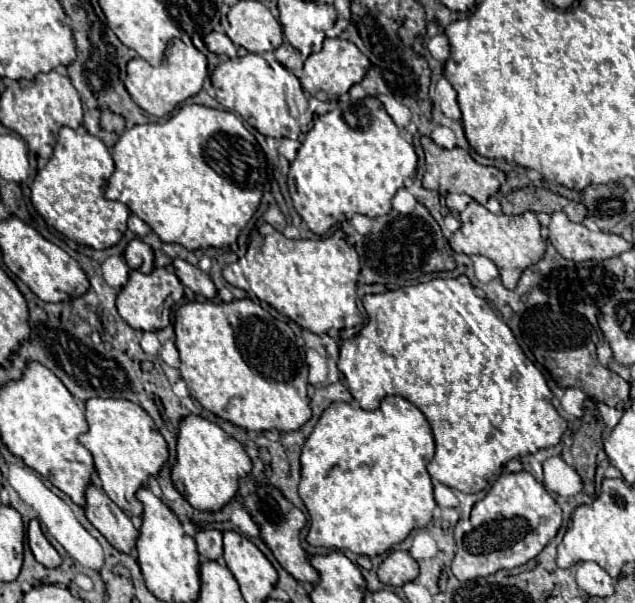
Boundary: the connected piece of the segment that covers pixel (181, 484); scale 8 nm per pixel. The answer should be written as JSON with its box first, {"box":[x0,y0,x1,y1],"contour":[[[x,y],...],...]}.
{"box":[171,415,251,511],"contour":[[[187,415],[179,421],[177,461],[171,467],[171,481],[175,489],[199,511],[219,511],[237,493],[237,479],[251,471],[251,459],[237,439],[227,435],[219,425],[199,417]]]}

